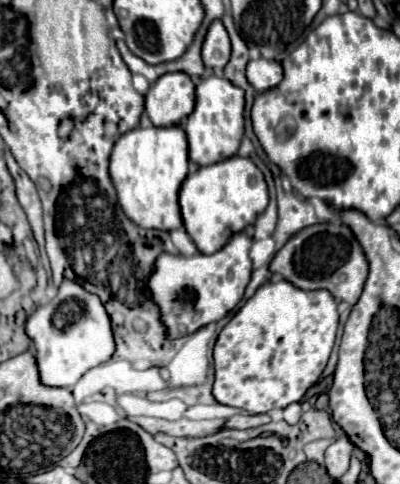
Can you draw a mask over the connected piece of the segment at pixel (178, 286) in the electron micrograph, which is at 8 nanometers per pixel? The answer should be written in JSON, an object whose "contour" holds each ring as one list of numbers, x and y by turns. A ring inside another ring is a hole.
{"contour":[[235,233,229,243,213,255,171,255,161,253,149,275,149,291,153,303,159,307,159,319,165,327,167,339,177,339,195,333,197,329,223,319,243,299,245,287,251,279,251,237]]}

